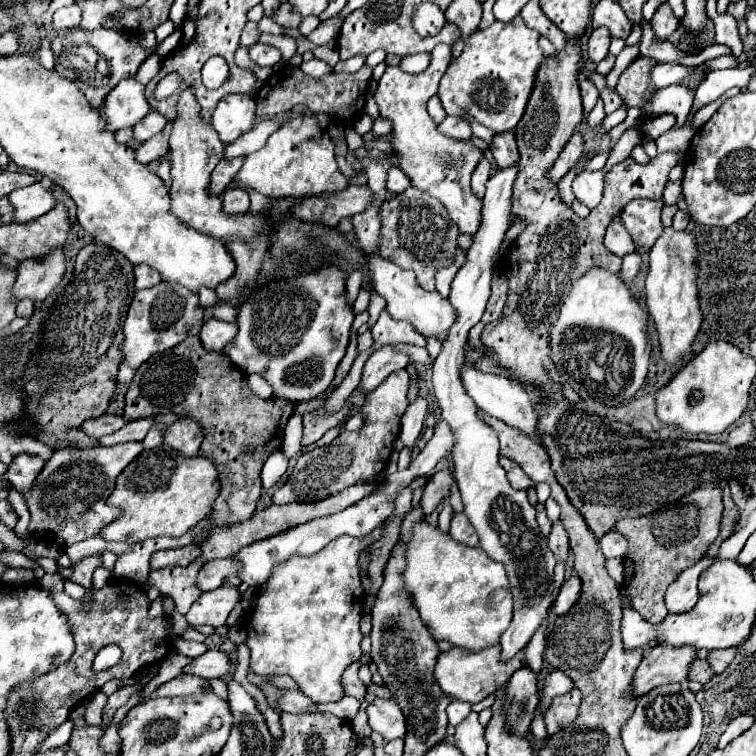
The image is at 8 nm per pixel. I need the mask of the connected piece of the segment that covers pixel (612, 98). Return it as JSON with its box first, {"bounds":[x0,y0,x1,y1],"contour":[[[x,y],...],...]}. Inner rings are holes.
{"bounds":[579,60,624,114],"contour":[[[581,60],[581,66],[579,66],[579,68],[581,68],[581,72],[591,79],[598,88],[600,92],[600,98],[604,103],[606,114],[616,111],[624,104],[623,99],[619,96],[616,90],[607,88],[604,76],[601,76],[597,73],[590,73],[589,71],[585,70],[585,66],[583,66],[583,60]]]}

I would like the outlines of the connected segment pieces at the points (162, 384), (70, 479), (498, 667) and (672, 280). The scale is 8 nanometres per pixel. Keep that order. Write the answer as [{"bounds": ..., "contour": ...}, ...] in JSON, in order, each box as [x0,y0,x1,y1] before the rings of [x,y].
[{"bounds":[125,336,295,568],"contour":[[[189,336],[185,342],[155,354],[153,358],[149,358],[147,362],[143,362],[137,368],[137,374],[129,386],[127,392],[127,404],[125,404],[125,416],[127,420],[137,420],[137,418],[149,418],[149,416],[157,416],[157,414],[169,414],[175,412],[179,416],[189,416],[193,420],[199,422],[205,438],[201,444],[201,456],[209,458],[217,470],[219,470],[219,496],[213,502],[213,508],[209,512],[209,528],[203,530],[203,538],[201,532],[195,534],[195,540],[183,548],[171,548],[171,550],[161,550],[155,552],[151,558],[151,568],[163,568],[163,566],[189,566],[191,562],[195,562],[201,556],[201,542],[205,542],[211,534],[211,530],[215,526],[231,526],[237,522],[245,522],[247,518],[239,518],[239,516],[253,516],[253,506],[257,506],[257,500],[261,496],[261,468],[265,464],[265,460],[277,452],[283,444],[283,432],[287,426],[287,420],[291,418],[291,414],[295,412],[295,404],[283,398],[259,398],[251,392],[249,384],[247,384],[247,374],[241,372],[239,368],[235,368],[233,364],[229,364],[229,358],[225,358],[219,352],[205,352],[205,348],[201,346],[201,340],[197,336]]]},{"bounds":[23,442,143,548],"contour":[[[141,442],[117,444],[117,446],[97,446],[97,448],[59,448],[45,462],[43,470],[37,474],[33,488],[23,494],[25,504],[29,500],[29,534],[35,538],[45,538],[61,548],[67,548],[75,542],[97,536],[101,528],[113,522],[119,514],[117,508],[105,504],[113,492],[115,478],[123,468],[143,450]]]},{"bounds":[435,644,527,704],"contour":[[[493,644],[493,646],[477,650],[477,652],[471,652],[465,648],[451,648],[449,652],[439,654],[437,666],[435,666],[435,678],[445,694],[449,694],[457,700],[469,702],[469,704],[477,704],[485,696],[497,692],[499,686],[505,686],[505,682],[509,682],[511,674],[523,666],[527,666],[525,650],[517,652],[517,656],[511,660],[501,660],[501,646],[499,644]]]},{"bounds":[647,228,701,364],"contour":[[[663,228],[661,236],[657,238],[655,246],[649,252],[649,274],[647,274],[647,308],[649,314],[655,320],[655,328],[659,334],[659,344],[661,344],[661,356],[667,364],[675,364],[677,360],[683,358],[683,354],[691,352],[691,344],[699,332],[701,326],[701,308],[699,308],[699,288],[697,288],[697,278],[699,278],[699,256],[697,256],[697,240],[693,234],[687,230],[673,230],[673,228]]]}]

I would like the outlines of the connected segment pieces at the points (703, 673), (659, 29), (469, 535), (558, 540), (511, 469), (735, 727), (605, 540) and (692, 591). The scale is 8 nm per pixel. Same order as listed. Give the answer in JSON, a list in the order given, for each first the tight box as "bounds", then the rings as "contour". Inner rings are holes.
[{"bounds":[691,660,715,684],"contour":[[[697,660],[697,666],[693,666],[691,680],[697,680],[697,682],[705,684],[705,682],[709,682],[713,676],[715,676],[715,672],[711,670],[709,662],[707,662],[707,660]]]},{"bounds":[649,2,679,38],"contour":[[[663,2],[663,4],[657,8],[657,12],[653,14],[653,18],[651,18],[649,24],[651,24],[651,28],[653,28],[653,32],[655,32],[657,38],[667,38],[671,32],[677,30],[679,20],[675,18],[673,10],[669,10],[669,4]]]},{"bounds":[449,512,477,546],"contour":[[[461,512],[461,514],[455,514],[451,518],[451,528],[449,528],[449,534],[461,542],[461,544],[467,544],[467,546],[477,546],[477,534],[469,522],[469,518]]]},{"bounds":[549,520,569,562],"contour":[[[561,520],[557,524],[553,524],[553,530],[549,534],[549,550],[553,552],[555,560],[557,562],[565,562],[567,558],[567,552],[569,552],[569,540],[567,540],[567,534],[565,534],[565,528],[561,526]]]},{"bounds":[499,456,533,490],"contour":[[[501,456],[499,462],[501,462],[501,466],[505,468],[507,478],[509,478],[509,482],[511,482],[511,486],[513,486],[515,490],[527,490],[527,488],[533,486],[533,482],[529,480],[529,476],[527,476],[527,474],[525,474],[513,460]]]},{"bounds":[719,714,755,748],"contour":[[[751,714],[737,716],[737,718],[727,726],[727,730],[723,732],[723,736],[721,736],[721,740],[719,740],[719,748],[727,746],[731,740],[735,740],[735,738],[741,736],[745,730],[749,730],[753,722],[755,722],[755,716],[751,716]]]},{"bounds":[599,530,627,558],"contour":[[[617,530],[607,532],[599,540],[599,546],[601,546],[605,558],[623,558],[627,554],[627,538],[623,534],[619,534]]]},{"bounds":[665,558,711,614],"contour":[[[703,558],[699,560],[695,566],[687,568],[665,592],[665,604],[667,610],[673,614],[681,614],[681,612],[689,612],[695,604],[697,604],[697,580],[699,574],[711,566],[711,558]]]}]

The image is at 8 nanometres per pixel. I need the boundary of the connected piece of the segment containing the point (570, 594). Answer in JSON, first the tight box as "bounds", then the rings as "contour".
{"bounds":[551,576,581,616],"contour":[[[573,576],[561,586],[561,592],[551,608],[553,614],[557,614],[557,616],[565,614],[579,600],[579,594],[581,594],[581,580],[579,580],[579,576]]]}

